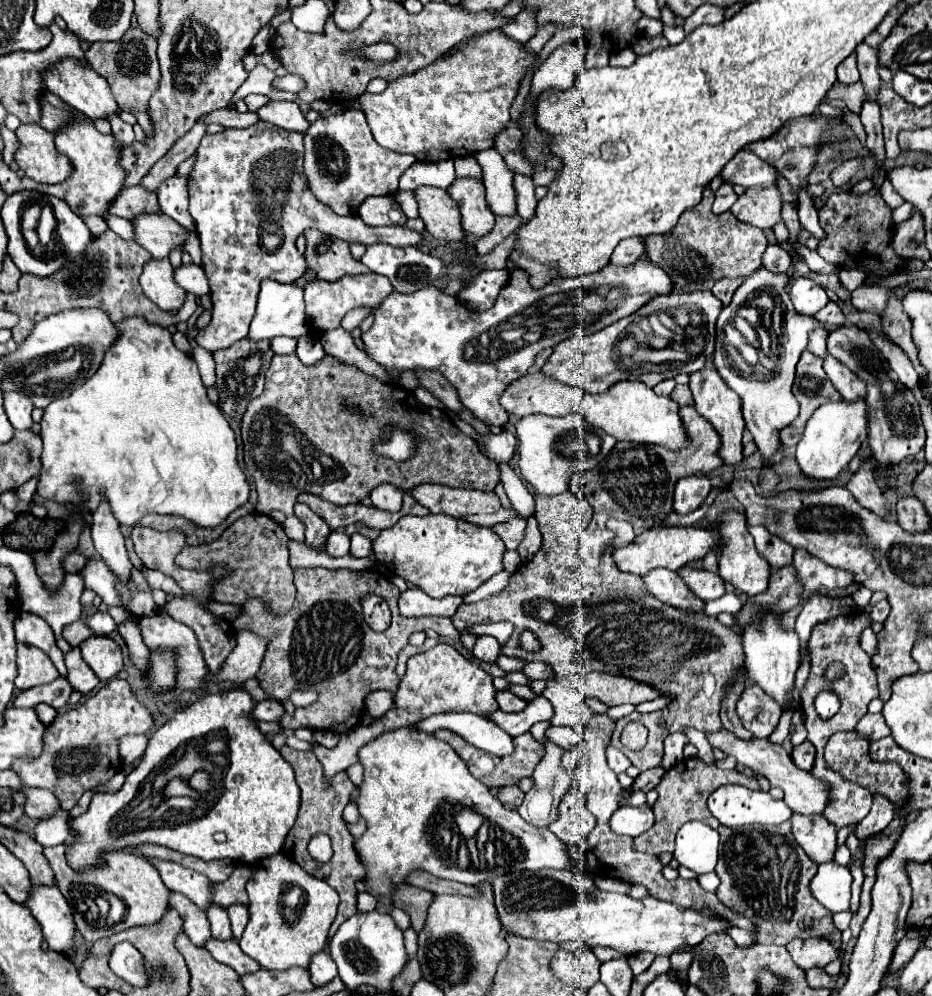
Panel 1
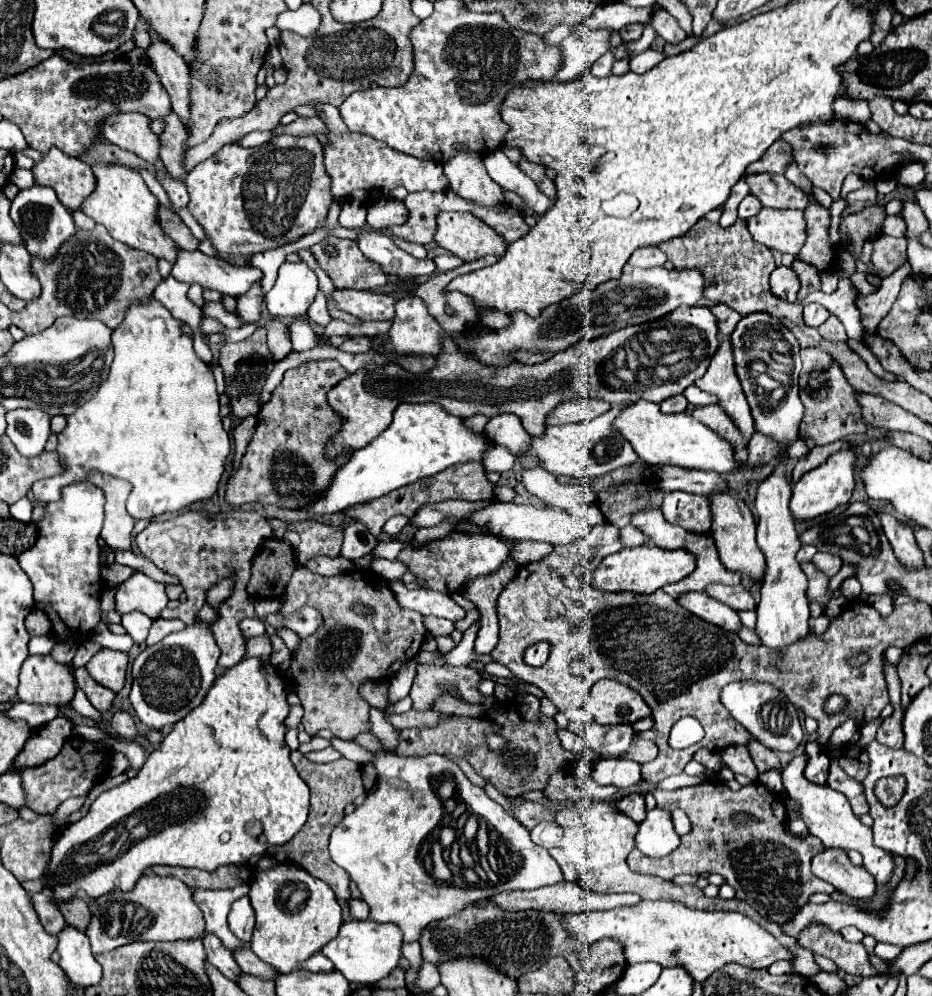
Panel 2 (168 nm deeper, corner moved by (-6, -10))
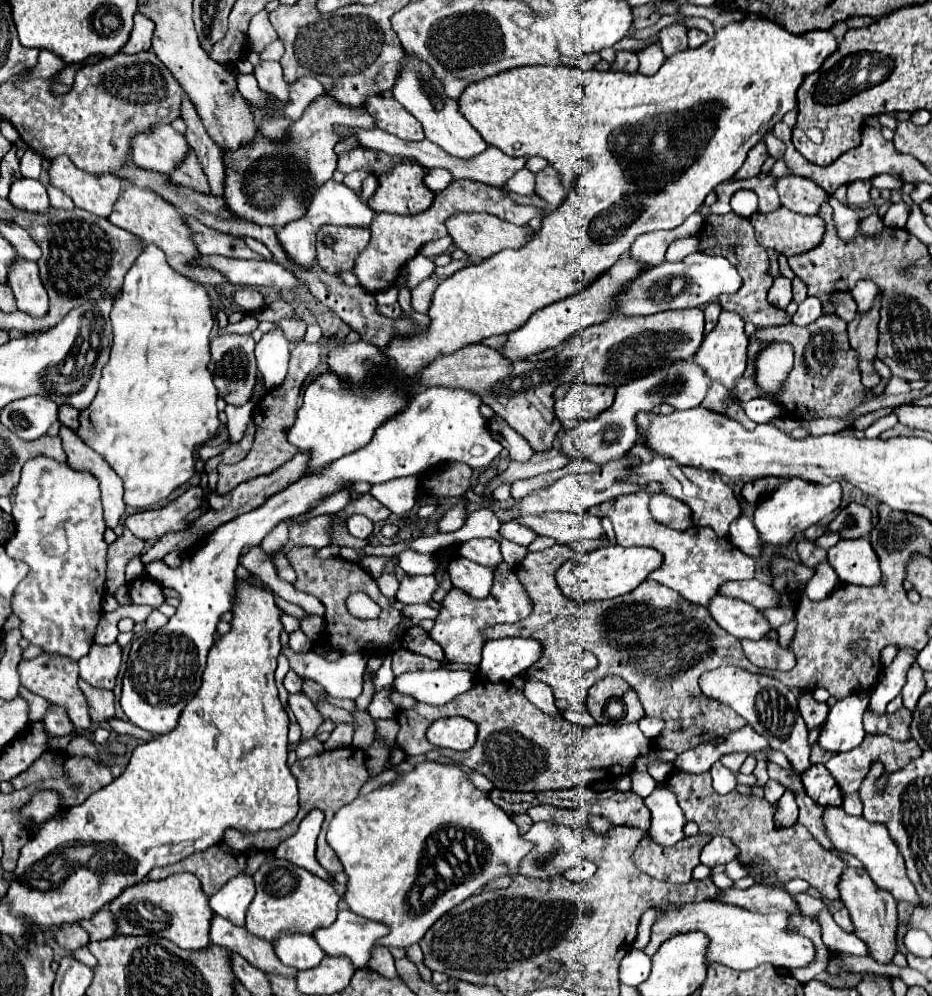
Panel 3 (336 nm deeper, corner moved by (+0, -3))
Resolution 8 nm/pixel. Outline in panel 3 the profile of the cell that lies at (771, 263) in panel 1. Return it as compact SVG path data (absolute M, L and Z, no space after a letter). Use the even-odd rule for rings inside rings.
M776 277L770 291L768 291L768 301L778 307L778 309L786 309L792 301L792 285L786 277Z

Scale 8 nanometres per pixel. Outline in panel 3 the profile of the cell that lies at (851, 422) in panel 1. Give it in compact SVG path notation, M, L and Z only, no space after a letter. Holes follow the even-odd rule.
M790 479L782 483L766 501L762 501L756 507L754 513L754 525L760 531L760 539L768 545L786 547L798 533L804 533L810 525L818 523L822 517L832 513L840 507L840 483L830 485L816 485L800 479Z

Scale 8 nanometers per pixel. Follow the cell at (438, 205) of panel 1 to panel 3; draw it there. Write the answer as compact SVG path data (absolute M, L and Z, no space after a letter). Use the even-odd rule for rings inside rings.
M458 213L446 221L446 227L448 227L448 233L450 233L454 245L474 259L488 259L506 247L518 249L534 237L534 229L512 225L508 221L492 217L488 213Z

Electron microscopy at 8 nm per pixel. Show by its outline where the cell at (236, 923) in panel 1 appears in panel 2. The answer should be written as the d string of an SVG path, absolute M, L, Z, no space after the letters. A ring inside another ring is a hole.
M240 898L232 904L232 910L228 914L228 924L236 938L240 938L244 944L250 942L254 930L254 910L248 898Z

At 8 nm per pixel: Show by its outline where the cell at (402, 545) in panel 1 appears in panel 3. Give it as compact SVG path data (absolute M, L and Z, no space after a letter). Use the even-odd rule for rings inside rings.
M470 539L460 545L460 557L478 561L484 567L496 567L502 563L500 545L494 539Z

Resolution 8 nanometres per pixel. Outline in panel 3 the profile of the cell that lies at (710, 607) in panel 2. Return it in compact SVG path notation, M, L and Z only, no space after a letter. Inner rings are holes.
M716 595L708 605L708 611L724 631L728 631L738 639L758 641L772 631L762 611L740 599Z

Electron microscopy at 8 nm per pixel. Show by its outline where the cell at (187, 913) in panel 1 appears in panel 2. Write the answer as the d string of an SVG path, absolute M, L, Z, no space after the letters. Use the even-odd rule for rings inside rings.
M204 932L200 940L202 940L204 950L206 950L206 960L208 960L210 964L214 964L226 978L236 980L240 968L238 968L238 964L234 962L230 950L228 950L228 948L222 948L220 940L218 940L216 936L210 936L210 932Z

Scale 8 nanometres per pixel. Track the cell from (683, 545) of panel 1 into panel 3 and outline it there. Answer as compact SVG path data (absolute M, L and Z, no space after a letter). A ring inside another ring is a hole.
M606 545L602 549L590 551L578 559L566 561L556 571L556 583L564 597L578 599L578 601L602 601L602 599L614 599L618 595L624 595L632 589L636 589L648 573L658 569L662 563L662 555L656 549L648 547L620 547L620 545Z

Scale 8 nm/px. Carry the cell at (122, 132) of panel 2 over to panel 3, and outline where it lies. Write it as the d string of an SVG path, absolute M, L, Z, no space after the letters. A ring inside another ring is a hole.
M156 125L148 135L140 135L132 141L134 165L166 175L180 165L186 153L188 143L184 145L184 135L174 131L170 125Z

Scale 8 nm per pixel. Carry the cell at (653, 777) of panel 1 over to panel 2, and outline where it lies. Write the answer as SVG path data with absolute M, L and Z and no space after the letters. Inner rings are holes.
M628 794L620 802L620 812L630 816L634 822L642 822L646 816L646 806L644 806L644 796L642 794Z

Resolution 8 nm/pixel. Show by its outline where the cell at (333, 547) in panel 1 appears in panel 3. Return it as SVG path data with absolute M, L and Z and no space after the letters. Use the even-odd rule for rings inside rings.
M352 515L352 517L348 517L346 527L358 539L366 539L374 531L374 523L368 517L364 517L364 515Z

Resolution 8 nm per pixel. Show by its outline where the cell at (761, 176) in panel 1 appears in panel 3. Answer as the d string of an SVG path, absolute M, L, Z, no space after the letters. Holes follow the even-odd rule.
M792 175L776 179L776 189L780 193L782 205L800 215L816 215L820 211L820 205L826 203L830 197L814 181Z

